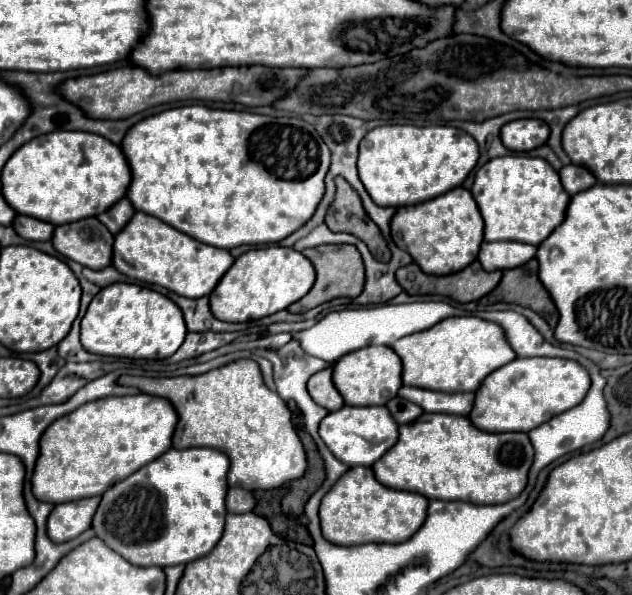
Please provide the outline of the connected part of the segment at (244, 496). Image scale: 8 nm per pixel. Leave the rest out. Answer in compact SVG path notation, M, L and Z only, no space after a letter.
M231 487L227 491L227 499L225 499L227 511L229 513L249 513L255 507L255 499L247 489L241 487Z

